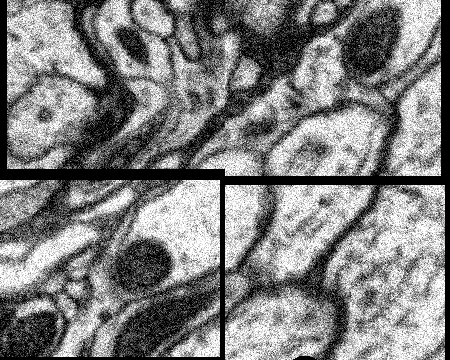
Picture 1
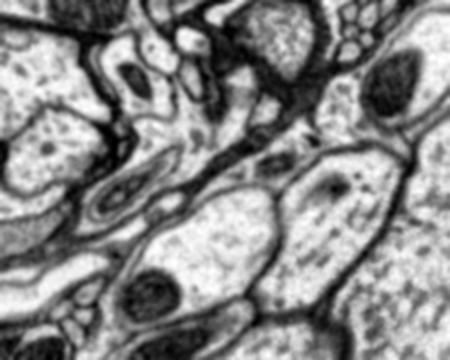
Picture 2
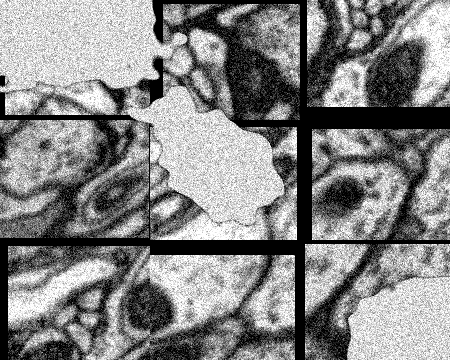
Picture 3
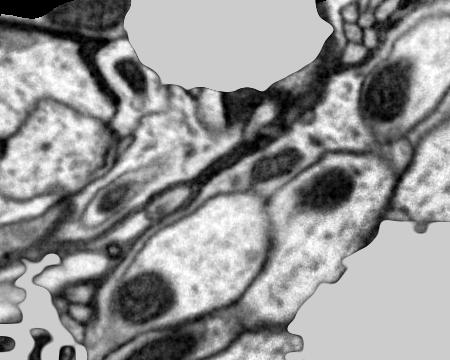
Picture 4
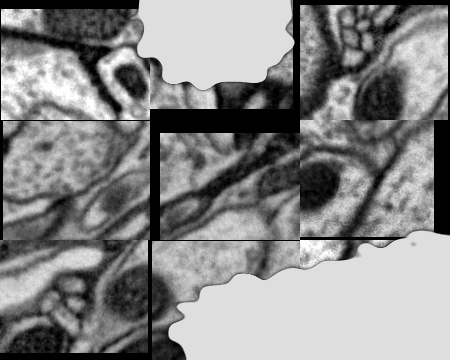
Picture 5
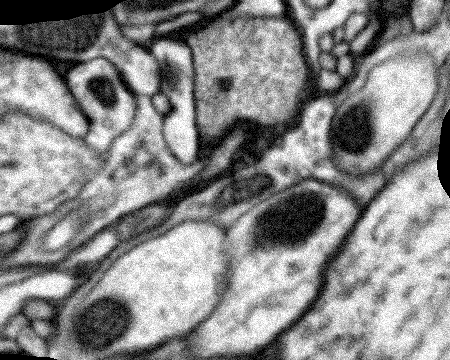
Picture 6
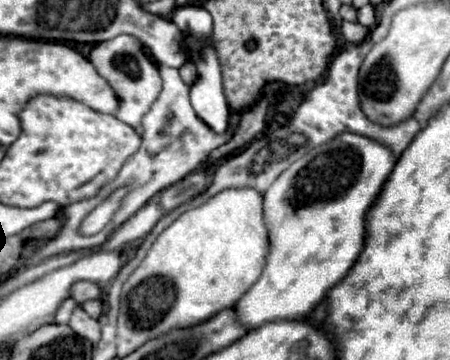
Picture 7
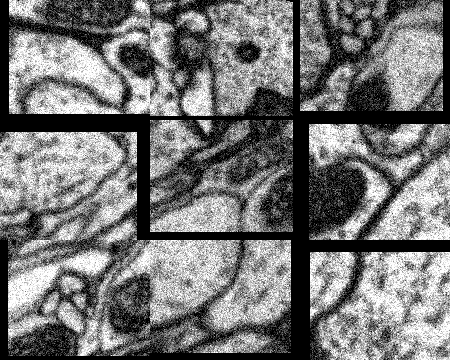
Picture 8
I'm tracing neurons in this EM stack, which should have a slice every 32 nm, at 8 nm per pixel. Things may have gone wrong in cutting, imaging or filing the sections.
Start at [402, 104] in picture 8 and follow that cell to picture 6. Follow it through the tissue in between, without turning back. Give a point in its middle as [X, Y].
[371, 125]

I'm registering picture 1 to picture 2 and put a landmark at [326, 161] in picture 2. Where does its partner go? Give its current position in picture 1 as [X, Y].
[307, 123]

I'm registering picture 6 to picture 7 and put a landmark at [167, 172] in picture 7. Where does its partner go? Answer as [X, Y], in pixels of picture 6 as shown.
[130, 200]

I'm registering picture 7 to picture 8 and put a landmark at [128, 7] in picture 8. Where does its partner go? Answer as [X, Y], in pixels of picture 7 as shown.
[114, 11]

